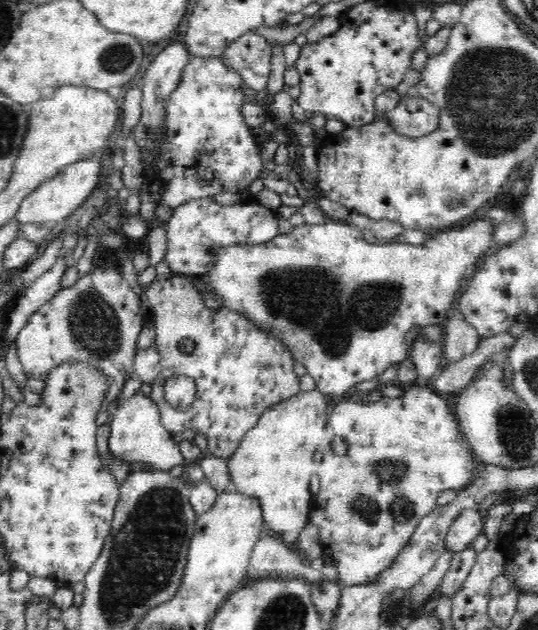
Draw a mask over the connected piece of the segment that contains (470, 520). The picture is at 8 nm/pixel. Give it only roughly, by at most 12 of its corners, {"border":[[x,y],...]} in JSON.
{"border":[[480,507],[464,509],[445,537],[453,555],[473,548],[484,532]]}

